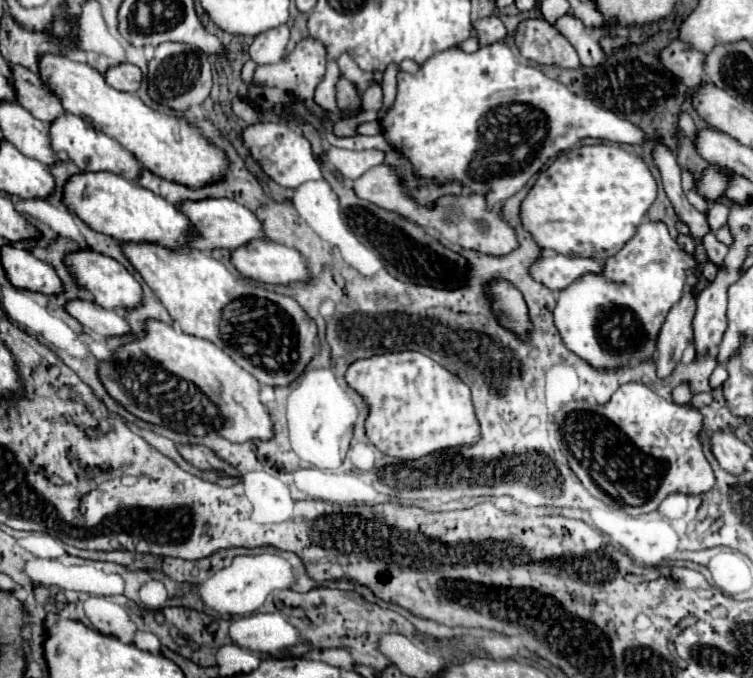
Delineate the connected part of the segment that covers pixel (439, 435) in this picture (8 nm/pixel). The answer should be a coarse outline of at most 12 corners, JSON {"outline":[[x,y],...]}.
{"outline":[[422,352],[350,364],[366,436],[418,460],[482,436],[470,386]]}

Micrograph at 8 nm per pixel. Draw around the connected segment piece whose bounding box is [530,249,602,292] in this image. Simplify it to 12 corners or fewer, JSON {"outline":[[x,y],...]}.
{"outline":[[542,250],[530,266],[536,282],[554,292],[580,274],[602,270],[592,258]]}

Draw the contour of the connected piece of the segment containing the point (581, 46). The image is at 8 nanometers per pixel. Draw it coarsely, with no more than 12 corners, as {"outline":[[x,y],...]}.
{"outline":[[564,14],[554,28],[576,48],[584,66],[606,62],[596,32]]}

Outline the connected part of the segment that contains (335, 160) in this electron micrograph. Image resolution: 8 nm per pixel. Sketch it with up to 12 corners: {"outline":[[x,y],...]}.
{"outline":[[330,146],[322,162],[356,180],[382,164],[380,150],[354,152]]}

